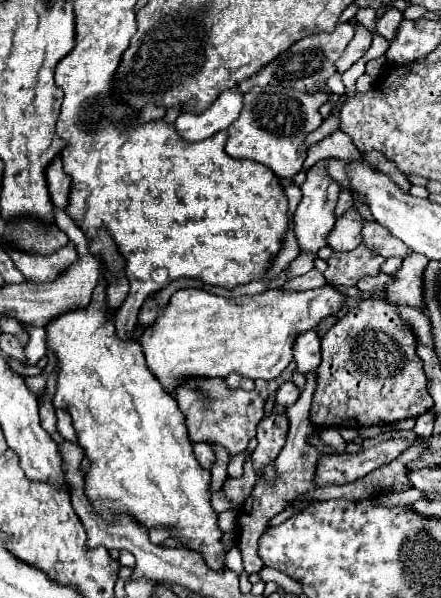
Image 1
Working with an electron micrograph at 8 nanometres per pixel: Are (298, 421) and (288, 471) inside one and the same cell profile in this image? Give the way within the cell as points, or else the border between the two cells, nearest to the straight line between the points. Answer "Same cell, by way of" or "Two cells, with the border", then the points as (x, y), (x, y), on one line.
Same cell, by way of (289, 451)

